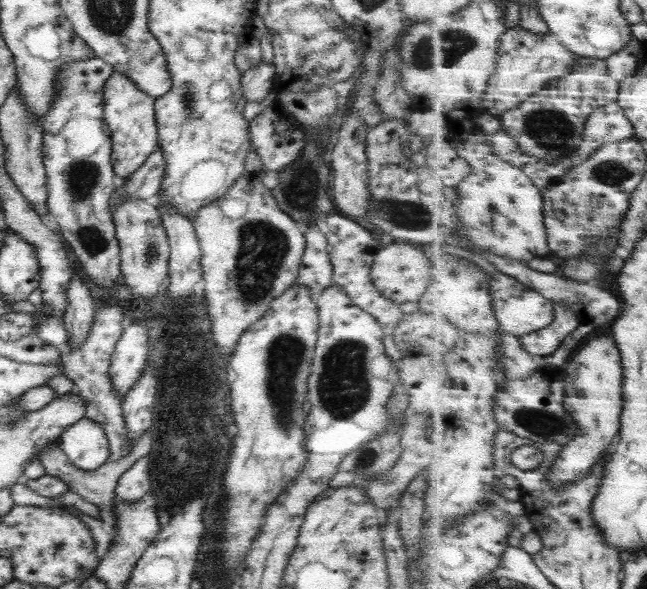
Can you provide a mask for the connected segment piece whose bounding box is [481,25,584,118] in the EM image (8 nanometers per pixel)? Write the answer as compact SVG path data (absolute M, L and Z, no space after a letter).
M521 25L510 28L501 36L498 68L490 79L481 108L488 108L488 114L500 118L505 112L520 106L531 96L544 90L550 83L572 74L582 57L584 56L572 52L553 32L536 34Z

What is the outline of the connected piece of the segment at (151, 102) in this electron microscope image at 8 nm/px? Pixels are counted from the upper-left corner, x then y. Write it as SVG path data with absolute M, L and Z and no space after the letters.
M114 71L106 81L103 103L104 120L111 130L111 165L118 181L131 175L158 149L155 99L138 90L127 76Z

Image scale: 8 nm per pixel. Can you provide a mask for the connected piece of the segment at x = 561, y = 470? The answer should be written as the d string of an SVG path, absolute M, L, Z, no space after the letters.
M600 335L587 341L566 364L570 382L567 384L566 410L577 422L577 437L561 448L552 475L553 486L582 481L615 446L625 411L625 368L621 348L615 336Z

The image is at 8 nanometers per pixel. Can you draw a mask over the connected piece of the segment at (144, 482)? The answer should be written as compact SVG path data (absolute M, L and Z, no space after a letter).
M148 454L137 460L120 476L115 488L115 496L119 500L138 502L146 492L150 491L152 474L150 474L150 458Z

